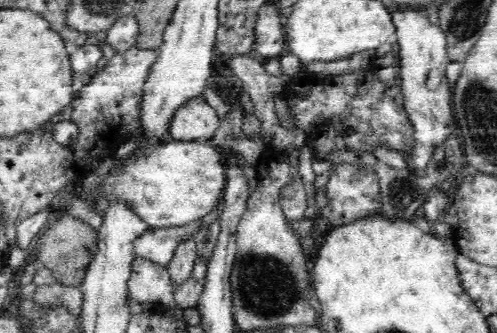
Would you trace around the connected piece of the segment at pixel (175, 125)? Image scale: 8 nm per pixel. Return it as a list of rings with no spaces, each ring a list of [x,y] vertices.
[[[195,98],[183,104],[177,112],[173,112],[167,134],[169,140],[211,140],[215,132],[219,132],[221,118],[205,98]]]

